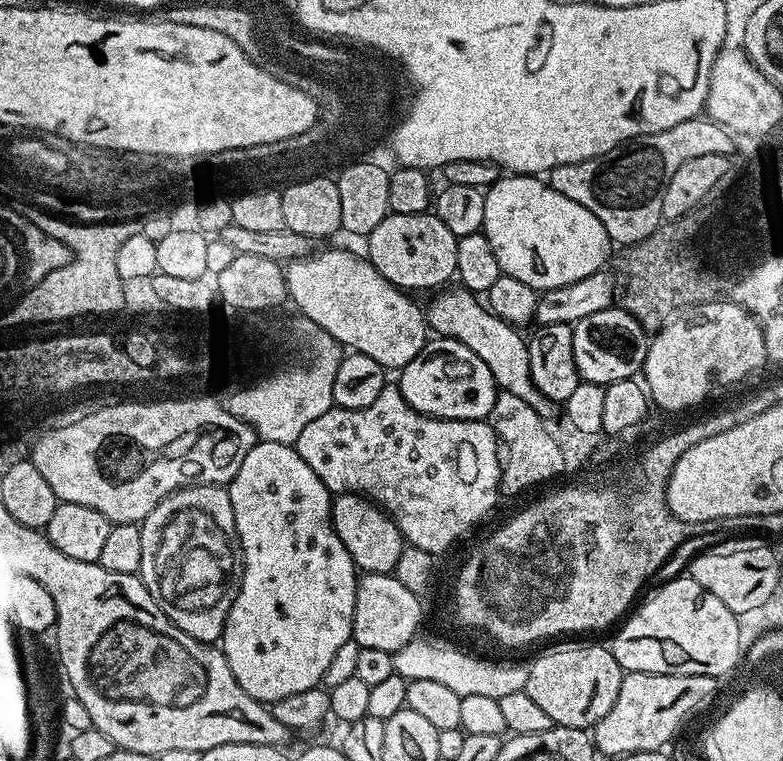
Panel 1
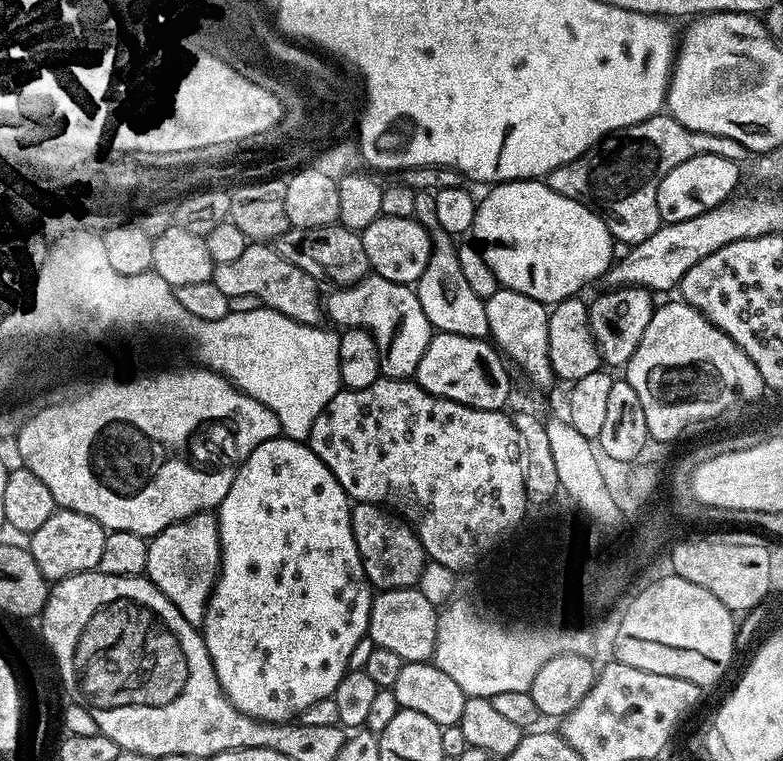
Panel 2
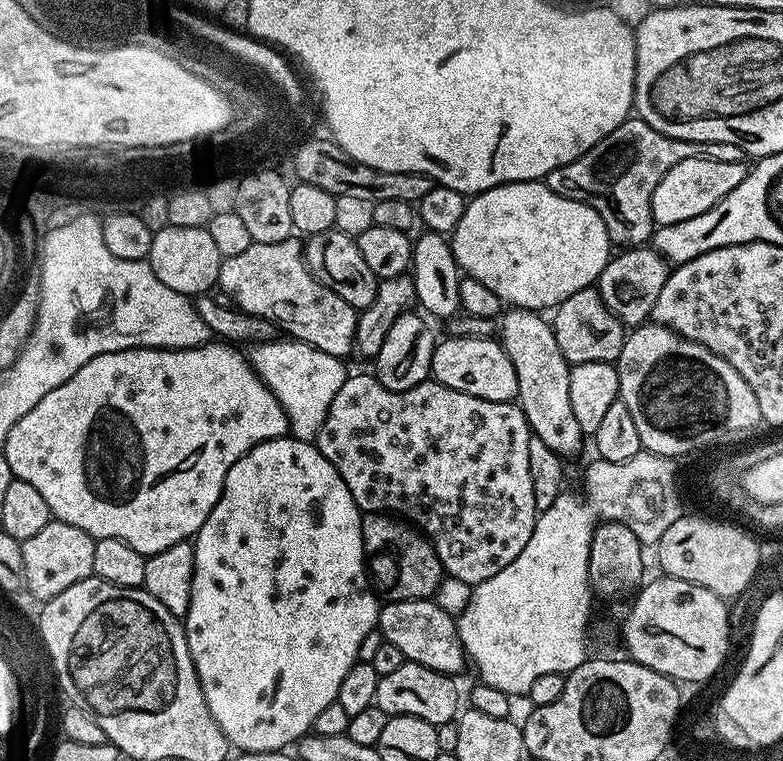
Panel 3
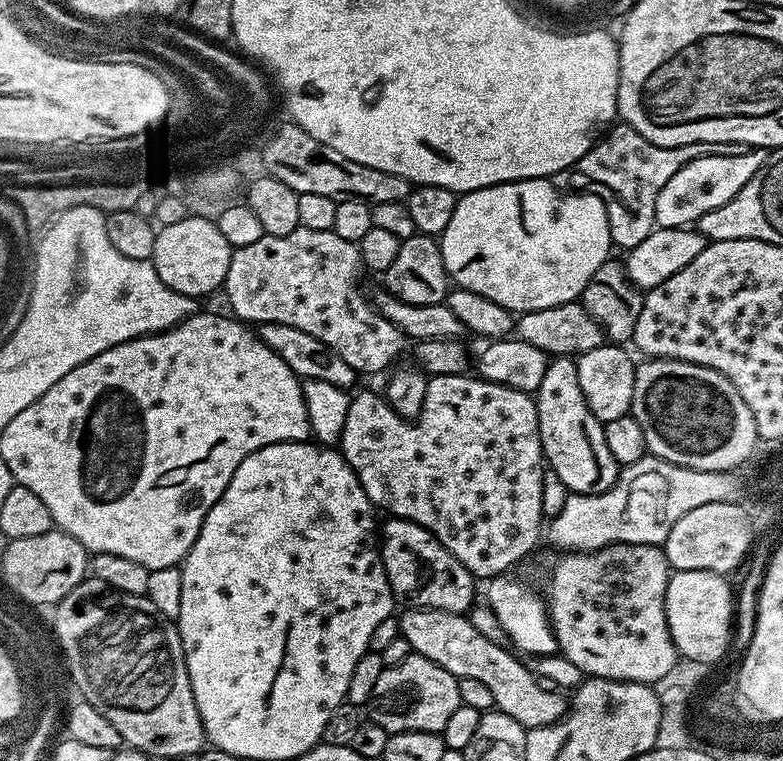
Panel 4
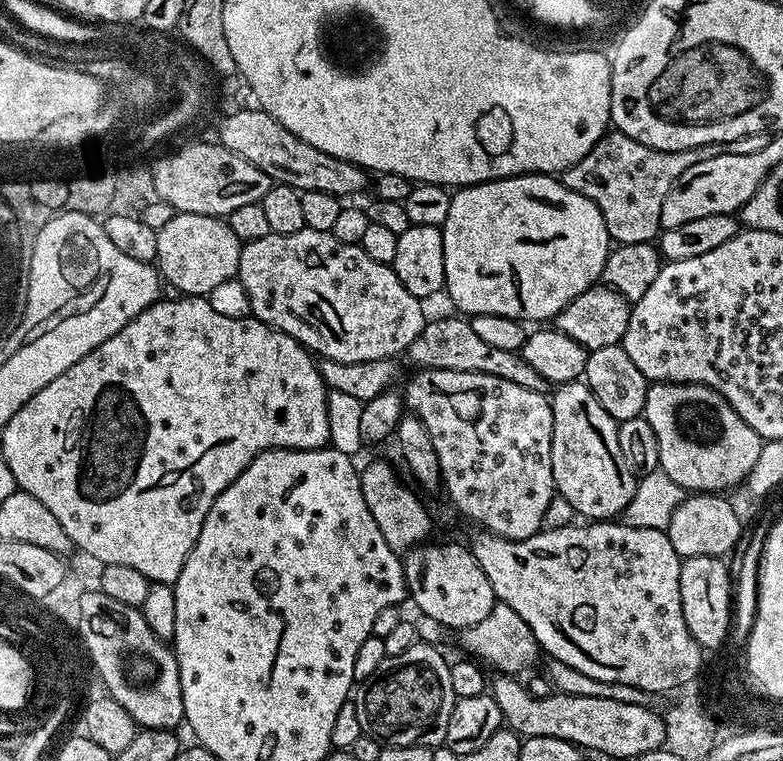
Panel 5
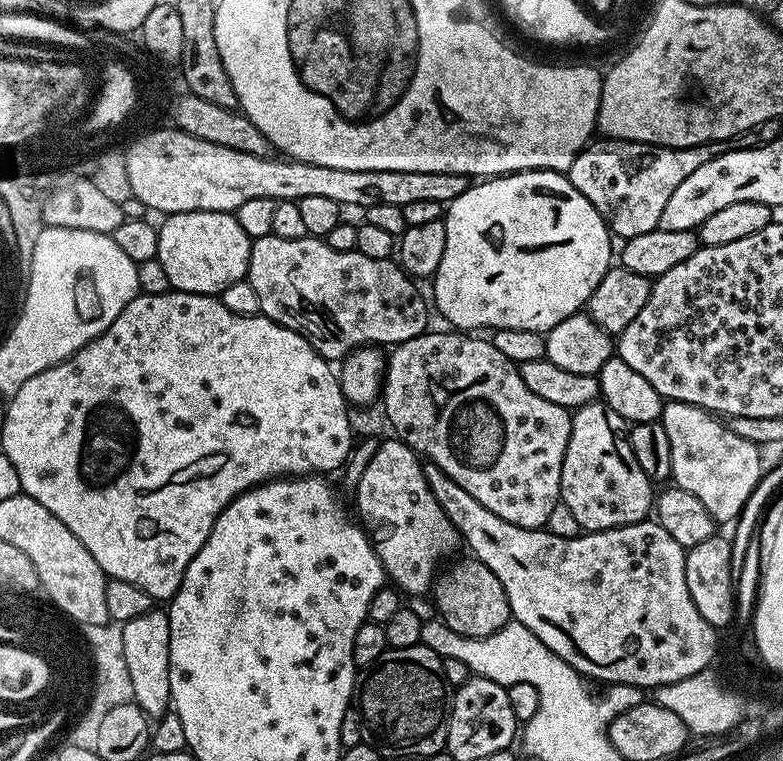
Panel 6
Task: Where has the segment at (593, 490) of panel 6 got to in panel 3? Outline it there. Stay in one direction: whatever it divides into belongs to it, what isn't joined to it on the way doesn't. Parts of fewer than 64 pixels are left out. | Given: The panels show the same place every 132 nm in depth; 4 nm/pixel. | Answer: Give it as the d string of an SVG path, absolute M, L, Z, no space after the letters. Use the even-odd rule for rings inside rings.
M509 307L498 320L498 342L504 347L510 362L514 362L514 370L518 374L516 400L533 437L546 442L546 446L561 458L568 458L571 452L579 450L582 440L570 404L571 367L566 358L562 358L562 350L558 350L558 338L554 338L551 323L540 316L543 315L539 311L530 308Z

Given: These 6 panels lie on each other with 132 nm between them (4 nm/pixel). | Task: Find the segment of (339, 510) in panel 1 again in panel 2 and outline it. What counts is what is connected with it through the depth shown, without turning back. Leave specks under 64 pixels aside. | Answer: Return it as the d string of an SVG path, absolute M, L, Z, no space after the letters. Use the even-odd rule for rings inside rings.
M357 501L351 512L351 529L370 584L379 591L415 587L428 561L415 529L383 505Z

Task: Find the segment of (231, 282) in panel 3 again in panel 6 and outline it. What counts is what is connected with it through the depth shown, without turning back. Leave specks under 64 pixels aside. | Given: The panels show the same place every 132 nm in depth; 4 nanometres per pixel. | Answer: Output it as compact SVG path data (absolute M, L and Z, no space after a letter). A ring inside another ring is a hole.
M268 235L253 239L246 284L252 287L252 292L256 295L257 302L260 303L259 311L263 313L263 315L269 316L274 322L278 322L282 326L286 326L298 334L302 334L302 338L306 338L306 342L310 342L310 346L314 346L316 353L319 356L323 356L324 359L329 362L339 362L343 360L348 353L353 352L356 348L363 348L365 346L385 346L384 344L388 344L387 346L401 344L410 338L420 336L429 327L429 301L428 304L424 301L423 294L416 289L417 281L409 276L395 259L389 258L386 260L379 260L378 258L366 258L366 254L362 254L355 250L351 252L347 252L346 250L334 250L334 246L330 246L327 239L324 238L306 235L297 240L291 240L290 238L278 238L277 236Z

